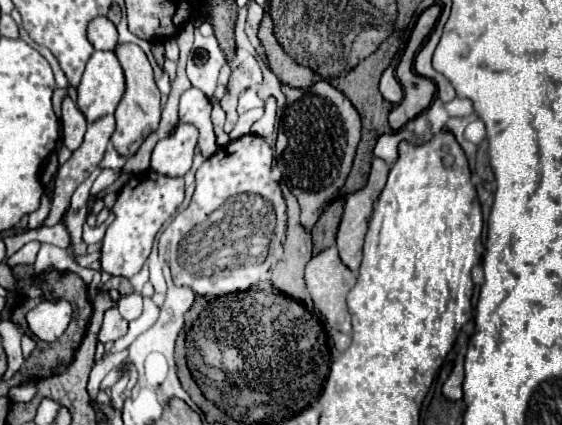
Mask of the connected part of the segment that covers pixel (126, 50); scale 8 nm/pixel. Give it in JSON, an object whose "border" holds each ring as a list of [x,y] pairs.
{"border":[[[118,44],[114,48],[116,58],[120,60],[122,68],[124,68],[124,76],[126,76],[126,92],[116,108],[116,130],[112,134],[112,144],[118,150],[118,154],[122,156],[132,156],[142,140],[154,132],[158,128],[158,120],[160,120],[160,90],[154,84],[154,72],[152,66],[146,58],[146,54],[142,52],[142,48],[138,48],[136,44]]]}

